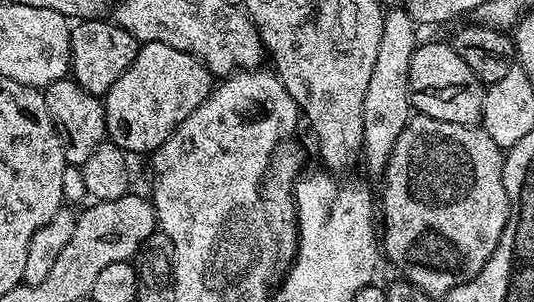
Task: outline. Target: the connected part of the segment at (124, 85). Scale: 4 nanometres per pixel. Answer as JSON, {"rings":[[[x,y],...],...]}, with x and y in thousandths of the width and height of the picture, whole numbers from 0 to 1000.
{"rings":[[[264,142],[240,238],[195,315],[200,460],[238,513],[279,517],[330,440],[346,391],[375,358],[403,281],[403,248],[367,185],[337,172],[322,146]]]}

